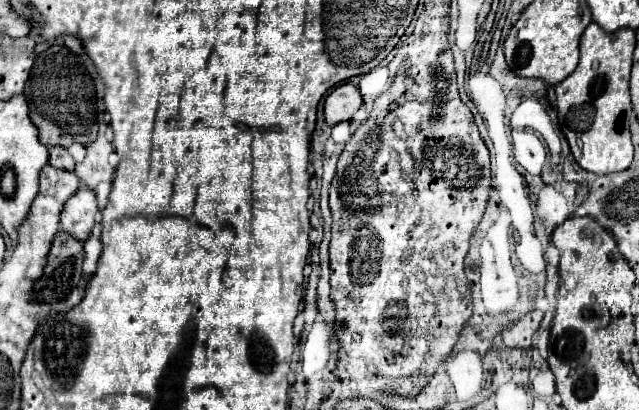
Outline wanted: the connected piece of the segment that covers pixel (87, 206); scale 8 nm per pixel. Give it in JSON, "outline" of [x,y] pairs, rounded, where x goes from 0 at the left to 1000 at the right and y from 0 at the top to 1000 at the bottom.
{"outline":[[[125,459],[97,512],[97,561],[131,590],[150,546],[150,522],[150,473],[141,459]]]}

